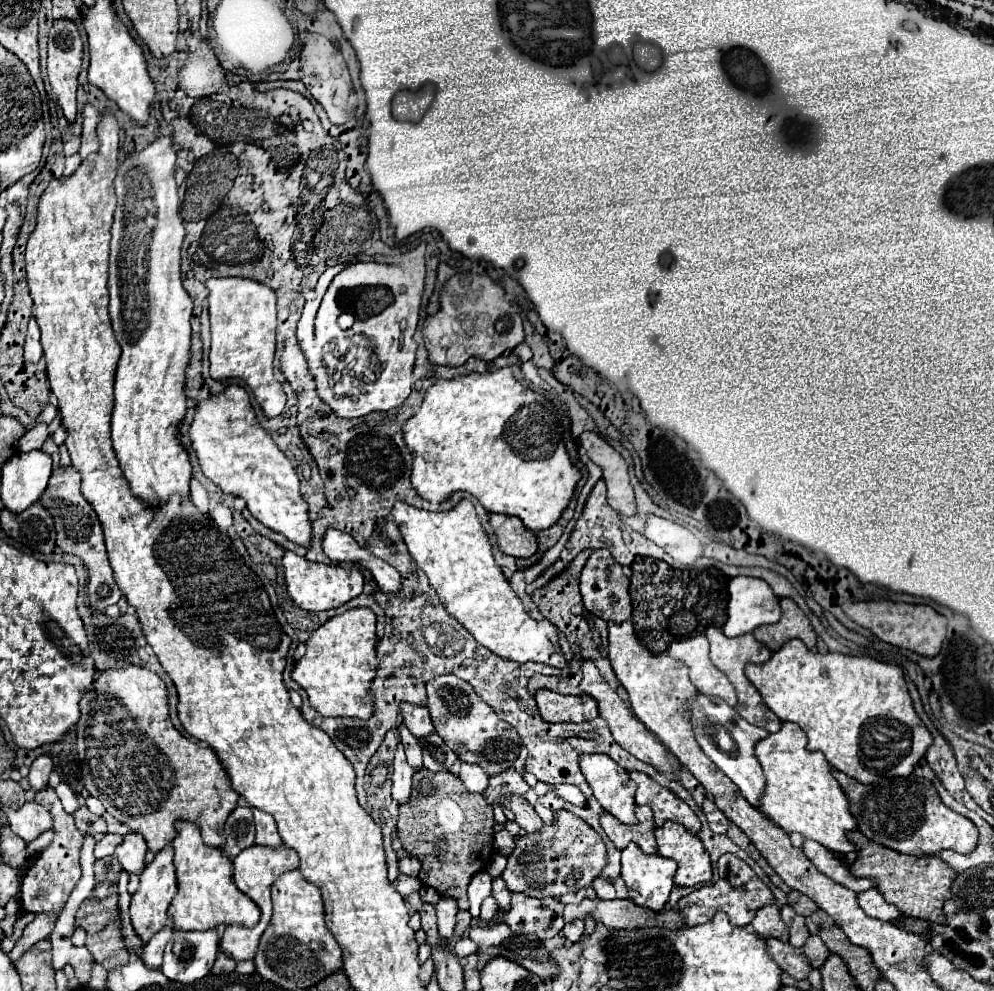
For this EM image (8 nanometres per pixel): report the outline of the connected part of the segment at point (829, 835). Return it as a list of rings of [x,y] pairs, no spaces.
[[[783,723],[779,733],[773,733],[757,743],[755,753],[767,775],[767,791],[763,795],[761,809],[781,829],[787,833],[801,833],[805,839],[813,839],[835,853],[847,855],[857,851],[847,839],[847,833],[857,827],[857,821],[849,811],[847,795],[833,777],[825,755],[807,751],[807,737],[799,725]]]

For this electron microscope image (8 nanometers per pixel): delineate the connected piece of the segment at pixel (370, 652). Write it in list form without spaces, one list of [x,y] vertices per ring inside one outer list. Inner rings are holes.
[[[367,607],[349,609],[311,633],[305,657],[295,663],[293,679],[307,691],[311,705],[323,717],[369,719],[375,711],[371,681],[375,679],[379,665],[375,649],[375,613]]]

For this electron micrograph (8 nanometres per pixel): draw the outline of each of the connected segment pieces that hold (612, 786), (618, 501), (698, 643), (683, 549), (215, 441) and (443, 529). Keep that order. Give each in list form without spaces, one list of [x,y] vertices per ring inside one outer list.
[[[581,755],[579,757],[579,765],[581,771],[589,783],[589,787],[593,789],[595,799],[601,803],[601,807],[605,811],[609,811],[611,815],[615,815],[621,823],[635,823],[635,783],[629,779],[629,773],[615,763],[609,755]]]
[[[583,433],[581,445],[585,447],[589,459],[603,469],[603,479],[607,483],[607,501],[621,515],[635,515],[635,493],[629,483],[627,461],[597,433]]]
[[[705,635],[679,639],[679,641],[671,643],[671,647],[669,647],[667,653],[673,659],[679,659],[679,661],[683,661],[687,665],[691,683],[703,695],[721,697],[731,707],[737,705],[735,689],[731,687],[729,679],[719,669],[715,669],[713,663],[711,663],[711,659],[709,659],[709,641],[707,641]]]
[[[651,515],[647,519],[645,537],[663,547],[681,565],[691,567],[703,557],[703,543],[693,535],[693,531],[675,521]]]
[[[231,385],[219,397],[211,395],[207,401],[199,403],[195,409],[195,419],[189,427],[189,437],[191,437],[193,449],[199,457],[201,469],[207,479],[211,479],[221,491],[243,497],[247,501],[251,515],[257,521],[261,521],[265,527],[273,529],[275,533],[285,535],[289,541],[293,541],[297,545],[303,545],[307,549],[311,547],[313,531],[311,531],[311,521],[309,521],[309,505],[305,503],[305,499],[299,491],[299,475],[297,475],[295,467],[291,465],[291,461],[275,445],[271,435],[263,427],[259,427],[259,421],[251,407],[249,395],[243,387]]]
[[[463,499],[455,509],[445,513],[431,513],[407,503],[395,503],[389,519],[403,523],[405,543],[411,557],[429,577],[431,587],[437,591],[445,609],[483,647],[503,659],[517,663],[537,661],[559,669],[567,665],[559,643],[551,641],[545,629],[529,617],[529,613],[523,609],[521,599],[505,579],[471,501]]]

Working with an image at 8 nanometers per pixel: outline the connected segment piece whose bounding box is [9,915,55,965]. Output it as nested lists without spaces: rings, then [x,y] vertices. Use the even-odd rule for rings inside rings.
[[[37,915],[37,917],[25,927],[23,935],[19,937],[19,941],[15,943],[13,951],[9,953],[11,963],[15,965],[15,963],[19,961],[19,957],[21,957],[29,947],[33,947],[37,941],[49,937],[51,931],[53,931],[53,925],[55,925],[55,921],[53,921],[53,919],[47,919],[47,915]]]

